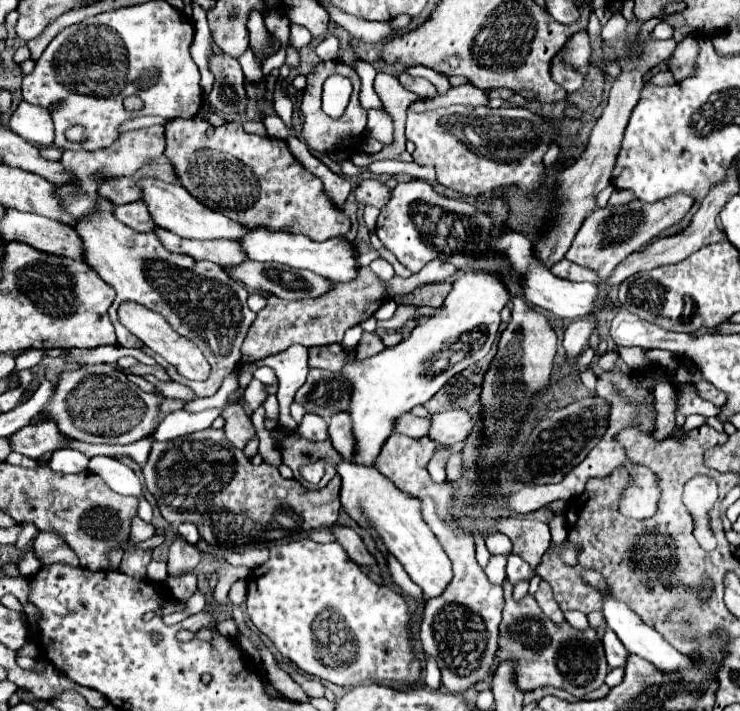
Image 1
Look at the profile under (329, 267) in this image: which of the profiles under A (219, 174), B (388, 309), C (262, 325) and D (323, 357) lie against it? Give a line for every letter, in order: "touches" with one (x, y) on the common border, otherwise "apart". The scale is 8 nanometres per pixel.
A: touches (298, 233)
B: apart
C: touches (350, 280)
D: apart

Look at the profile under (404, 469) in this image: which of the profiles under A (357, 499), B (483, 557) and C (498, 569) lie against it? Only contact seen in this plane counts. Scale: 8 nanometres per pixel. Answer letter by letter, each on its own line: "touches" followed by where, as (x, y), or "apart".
A: touches (427, 526)
B: touches (475, 552)
C: touches (490, 580)

